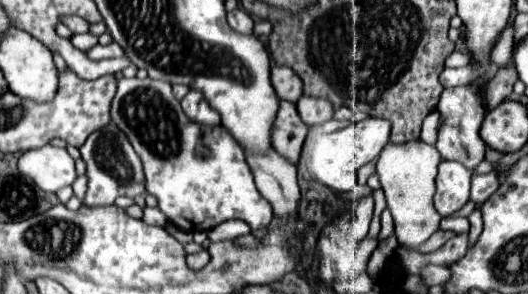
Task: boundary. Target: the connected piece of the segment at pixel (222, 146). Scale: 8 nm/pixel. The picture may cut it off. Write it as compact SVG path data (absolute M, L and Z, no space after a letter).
M134 77L134 79L120 79L120 81L118 81L118 93L116 93L114 101L112 101L112 121L128 135L134 151L136 151L136 153L140 155L140 159L142 159L144 173L146 173L146 191L158 199L160 211L162 211L162 213L168 217L168 221L172 221L178 229L182 229L182 231L186 231L186 233L210 231L210 229L214 229L216 225L220 225L220 223L224 223L224 221L228 221L228 219L242 219L242 221L248 223L248 227L250 227L252 231L266 229L266 227L270 225L270 221L272 221L272 217L274 217L274 215L272 215L272 209L270 209L270 203L258 193L256 183L254 183L254 177L252 177L252 171L250 171L250 167L248 167L248 163L246 163L246 157L244 157L242 147L240 147L240 145L226 133L226 129L220 127L220 125L216 125L216 127L204 127L204 125L192 123L192 121L184 115L184 111L182 111L182 107L180 107L180 101L172 95L172 85L170 85L170 83L154 81L154 79L136 79L136 77Z

